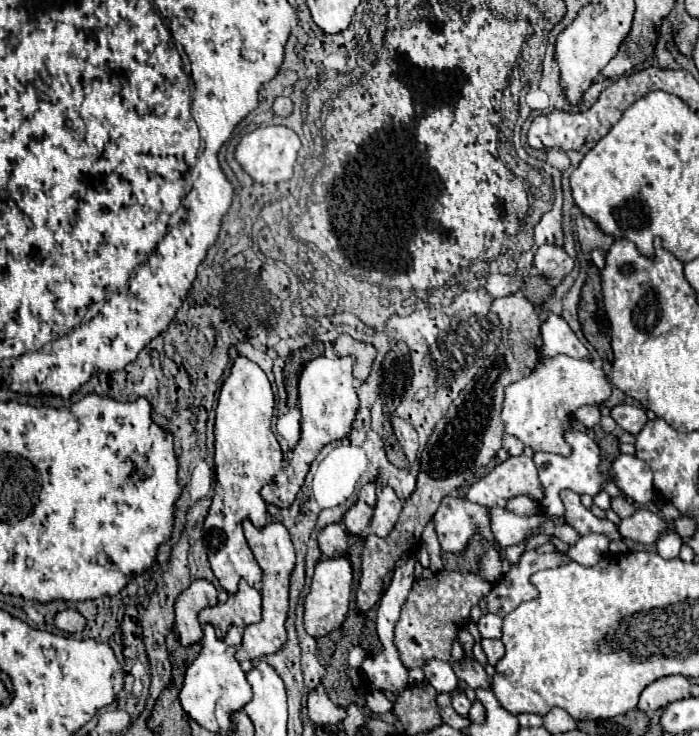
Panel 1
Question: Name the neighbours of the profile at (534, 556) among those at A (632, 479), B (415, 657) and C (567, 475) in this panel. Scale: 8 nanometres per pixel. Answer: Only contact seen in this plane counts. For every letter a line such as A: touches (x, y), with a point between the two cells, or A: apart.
A: apart
B: touches (490, 591)
C: apart

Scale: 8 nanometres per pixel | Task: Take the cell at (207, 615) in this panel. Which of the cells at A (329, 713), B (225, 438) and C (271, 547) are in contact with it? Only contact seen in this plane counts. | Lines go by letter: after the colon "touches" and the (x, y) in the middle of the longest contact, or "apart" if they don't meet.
A: apart
B: touches (238, 586)
C: touches (261, 610)

